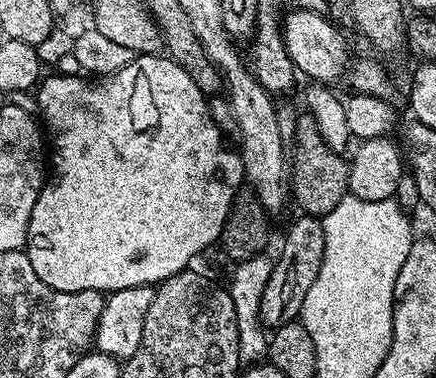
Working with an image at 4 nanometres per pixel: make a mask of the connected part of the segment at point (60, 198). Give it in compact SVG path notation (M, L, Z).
M167 55L134 56L133 61L118 73L98 80L96 82L98 85L92 85L92 80L81 75L52 76L47 79L45 77L35 89L37 105L41 108L39 117L51 142L51 172L41 187L39 199L35 199L35 211L31 211L31 223L23 250L31 259L31 267L35 275L39 275L39 279L55 291L100 289L102 293L108 295L114 289L140 285L156 287L171 275L190 268L189 260L192 257L199 256L204 249L209 249L212 245L216 246L220 242L221 232L227 223L227 215L231 211L233 197L245 181L245 168L241 162L240 152L228 153L225 150L225 145L221 142L223 134L212 119L206 93L195 83L195 79L191 79L191 75L187 75L187 71L183 71L183 67L176 65Z

